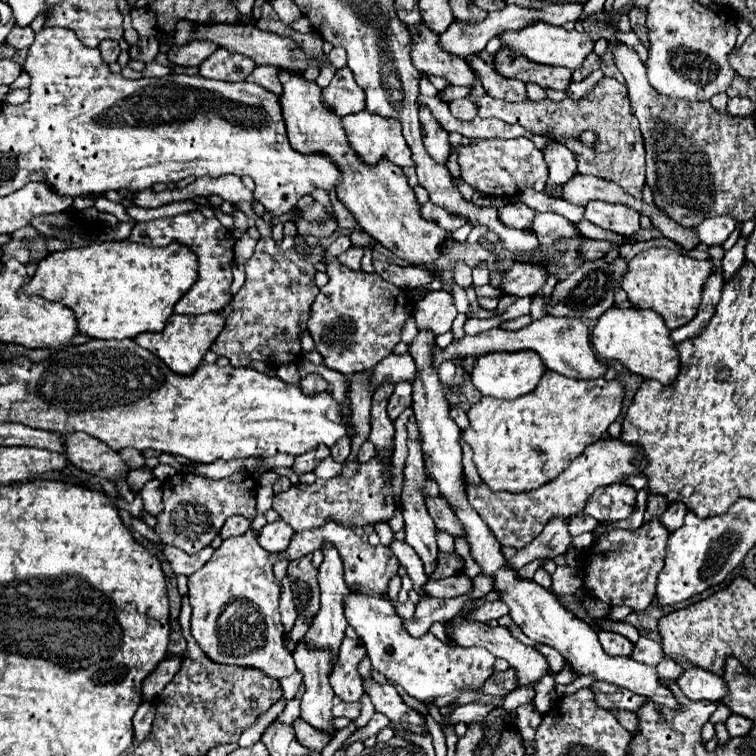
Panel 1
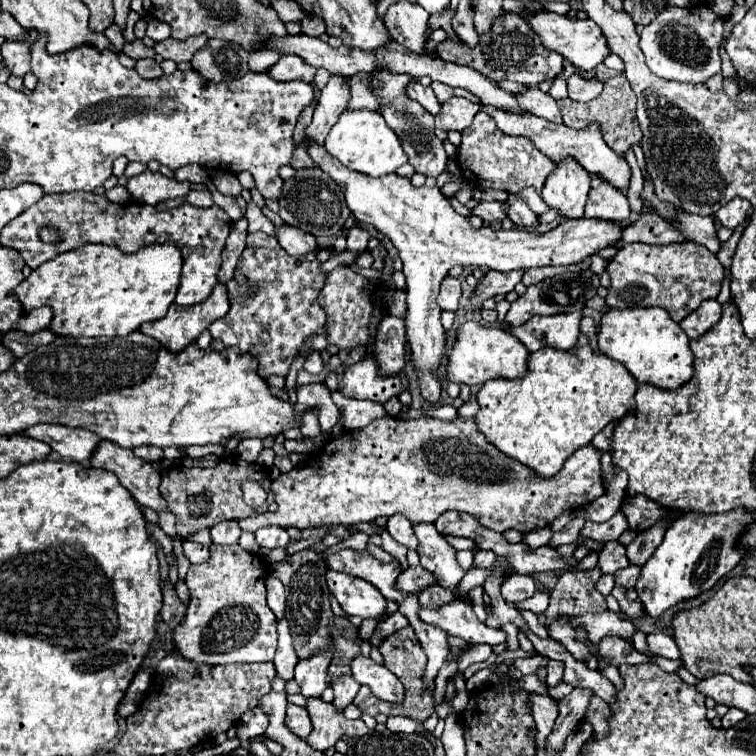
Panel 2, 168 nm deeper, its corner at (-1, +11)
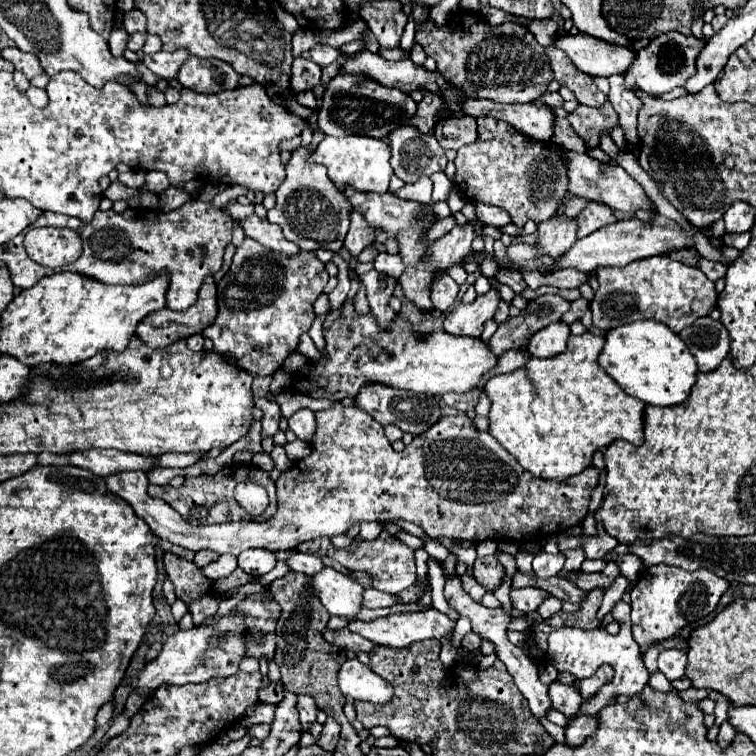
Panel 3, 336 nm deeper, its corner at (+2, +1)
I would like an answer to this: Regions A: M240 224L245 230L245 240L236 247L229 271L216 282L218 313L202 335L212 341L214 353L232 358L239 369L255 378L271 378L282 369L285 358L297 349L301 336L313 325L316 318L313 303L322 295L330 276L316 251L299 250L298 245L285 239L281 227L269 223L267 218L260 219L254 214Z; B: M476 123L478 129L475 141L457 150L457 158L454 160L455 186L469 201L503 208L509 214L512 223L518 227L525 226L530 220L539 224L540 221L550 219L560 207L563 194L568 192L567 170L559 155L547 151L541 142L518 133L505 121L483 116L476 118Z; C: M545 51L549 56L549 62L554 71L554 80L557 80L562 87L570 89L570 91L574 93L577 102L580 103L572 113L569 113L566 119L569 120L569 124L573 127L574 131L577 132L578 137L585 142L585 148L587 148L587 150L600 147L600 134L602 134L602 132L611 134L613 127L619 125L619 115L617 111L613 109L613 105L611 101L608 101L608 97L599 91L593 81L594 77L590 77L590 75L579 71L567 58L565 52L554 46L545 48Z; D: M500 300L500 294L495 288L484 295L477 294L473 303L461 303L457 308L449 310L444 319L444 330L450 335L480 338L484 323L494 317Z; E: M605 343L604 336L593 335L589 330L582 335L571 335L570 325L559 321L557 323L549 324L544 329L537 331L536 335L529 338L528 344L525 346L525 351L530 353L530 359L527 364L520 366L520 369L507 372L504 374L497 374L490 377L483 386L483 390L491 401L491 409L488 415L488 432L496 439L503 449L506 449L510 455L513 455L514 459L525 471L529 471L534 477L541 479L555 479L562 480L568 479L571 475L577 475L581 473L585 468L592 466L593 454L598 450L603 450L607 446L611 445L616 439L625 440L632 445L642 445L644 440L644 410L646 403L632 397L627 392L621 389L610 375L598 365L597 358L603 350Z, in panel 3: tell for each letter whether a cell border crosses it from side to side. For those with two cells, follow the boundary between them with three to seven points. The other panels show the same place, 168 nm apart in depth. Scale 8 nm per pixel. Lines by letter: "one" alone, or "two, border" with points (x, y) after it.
A: two, border (246, 237), (254, 238), (262, 246), (287, 255), (294, 254), (299, 250)
B: one
C: two, border (607, 100), (597, 107), (580, 104)
D: one
E: two, border (571, 335), (567, 340), (566, 347), (558, 354), (547, 357), (530, 356)

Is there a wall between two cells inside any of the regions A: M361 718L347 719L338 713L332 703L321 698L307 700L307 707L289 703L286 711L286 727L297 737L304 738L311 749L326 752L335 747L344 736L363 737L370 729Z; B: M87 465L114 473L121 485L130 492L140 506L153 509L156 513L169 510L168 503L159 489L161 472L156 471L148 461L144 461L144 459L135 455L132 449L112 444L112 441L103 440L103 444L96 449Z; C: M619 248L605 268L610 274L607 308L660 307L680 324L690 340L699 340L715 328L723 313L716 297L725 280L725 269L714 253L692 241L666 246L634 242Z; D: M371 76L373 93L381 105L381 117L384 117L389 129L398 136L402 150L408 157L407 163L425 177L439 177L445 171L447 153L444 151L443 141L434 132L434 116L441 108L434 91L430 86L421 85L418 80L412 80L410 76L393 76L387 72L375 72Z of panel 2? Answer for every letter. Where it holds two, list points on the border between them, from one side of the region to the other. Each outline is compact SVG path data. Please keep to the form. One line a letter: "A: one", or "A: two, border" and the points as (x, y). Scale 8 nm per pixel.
A: two, border (306, 707), (312, 728), (304, 738)
B: one
C: two, border (715, 299), (707, 298), (703, 300), (679, 323)
D: two, border (413, 80), (410, 80), (404, 87), (404, 93), (410, 99), (421, 104), (433, 116)

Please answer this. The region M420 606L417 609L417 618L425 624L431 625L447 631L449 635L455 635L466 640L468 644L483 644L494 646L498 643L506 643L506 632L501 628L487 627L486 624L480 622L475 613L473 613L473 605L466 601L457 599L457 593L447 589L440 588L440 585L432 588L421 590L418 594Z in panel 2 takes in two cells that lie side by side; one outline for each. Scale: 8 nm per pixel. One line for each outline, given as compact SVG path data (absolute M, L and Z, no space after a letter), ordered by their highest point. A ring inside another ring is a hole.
M432 585L432 588L421 590L421 592L418 594L420 606L424 606L427 608L440 607L441 605L449 602L449 600L453 600L456 598L457 593L440 588L440 585Z
M457 598L449 600L440 607L419 606L417 618L425 624L447 631L449 635L461 637L468 644L487 643L494 646L498 643L506 643L506 632L501 628L487 627L480 622L474 615L472 606Z

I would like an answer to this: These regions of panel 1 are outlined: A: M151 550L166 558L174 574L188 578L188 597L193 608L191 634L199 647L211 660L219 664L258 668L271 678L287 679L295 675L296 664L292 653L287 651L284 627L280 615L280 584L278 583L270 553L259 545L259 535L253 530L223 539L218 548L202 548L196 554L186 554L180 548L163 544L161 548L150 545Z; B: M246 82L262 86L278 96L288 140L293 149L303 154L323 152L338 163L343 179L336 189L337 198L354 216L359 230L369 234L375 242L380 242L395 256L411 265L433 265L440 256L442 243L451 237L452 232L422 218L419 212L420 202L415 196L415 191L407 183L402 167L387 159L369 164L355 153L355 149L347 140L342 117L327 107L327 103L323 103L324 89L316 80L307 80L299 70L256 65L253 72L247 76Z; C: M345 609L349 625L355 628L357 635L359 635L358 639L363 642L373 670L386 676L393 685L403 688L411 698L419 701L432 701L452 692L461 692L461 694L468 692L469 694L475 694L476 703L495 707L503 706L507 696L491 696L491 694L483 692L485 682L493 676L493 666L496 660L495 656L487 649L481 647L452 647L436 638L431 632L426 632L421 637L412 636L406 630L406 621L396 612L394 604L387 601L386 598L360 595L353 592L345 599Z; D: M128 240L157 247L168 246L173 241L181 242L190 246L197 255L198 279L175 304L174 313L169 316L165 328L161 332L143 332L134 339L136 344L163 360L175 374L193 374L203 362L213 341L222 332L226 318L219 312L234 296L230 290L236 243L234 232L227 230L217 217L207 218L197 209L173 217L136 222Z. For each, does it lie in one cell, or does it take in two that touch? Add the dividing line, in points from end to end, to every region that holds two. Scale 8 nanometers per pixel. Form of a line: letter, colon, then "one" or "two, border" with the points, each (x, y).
A: two, border (214, 549), (208, 559), (189, 576)
B: two, border (278, 68), (277, 76), (282, 88), (279, 96)
C: one
D: two, border (174, 313), (200, 314), (211, 311), (218, 313)

